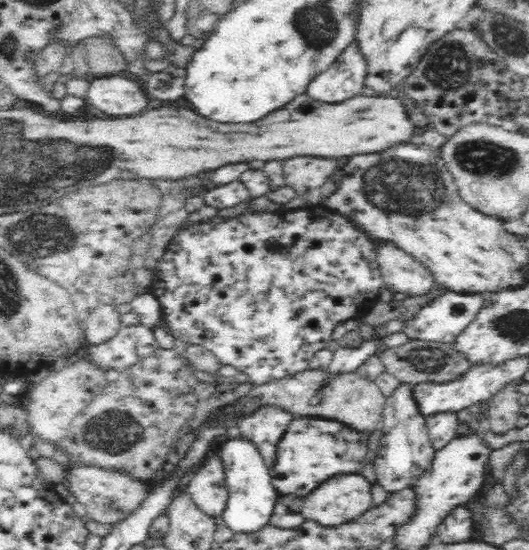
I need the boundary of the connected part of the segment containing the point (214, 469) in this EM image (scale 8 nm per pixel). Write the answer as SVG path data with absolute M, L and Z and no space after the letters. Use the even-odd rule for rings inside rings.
M217 454L207 458L192 473L185 491L189 493L191 500L203 514L220 522L223 512L227 508L229 491L225 484L225 473Z

